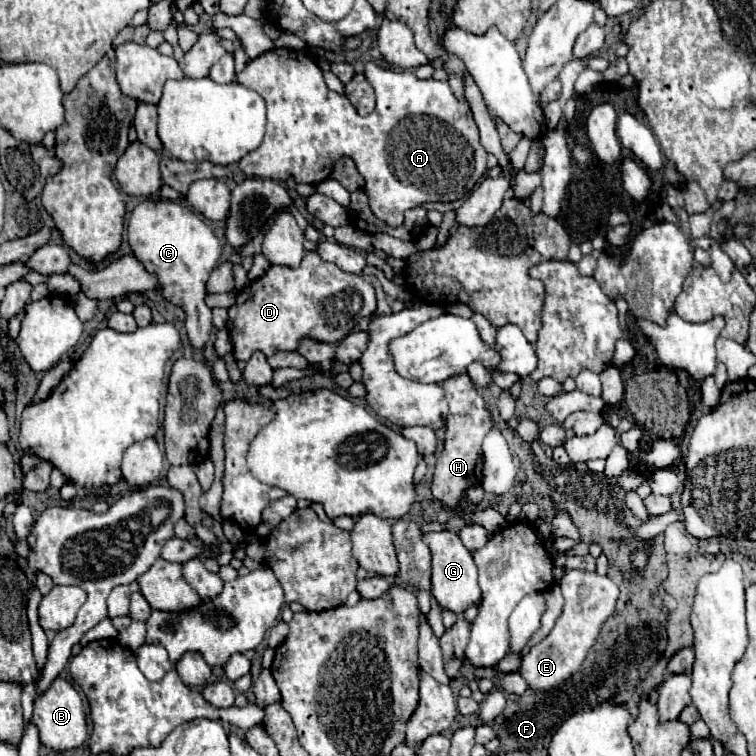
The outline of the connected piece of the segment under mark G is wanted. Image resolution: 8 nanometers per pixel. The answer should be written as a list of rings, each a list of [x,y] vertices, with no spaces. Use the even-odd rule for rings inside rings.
[[[446,530],[422,534],[422,540],[428,544],[432,552],[432,594],[438,600],[438,604],[456,614],[462,614],[472,604],[480,604],[478,570],[472,560],[472,554],[464,548],[460,536]]]

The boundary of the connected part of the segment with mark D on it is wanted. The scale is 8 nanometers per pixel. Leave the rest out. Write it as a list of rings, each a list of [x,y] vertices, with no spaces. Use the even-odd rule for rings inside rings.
[[[306,252],[302,264],[298,268],[288,268],[288,266],[270,266],[270,270],[244,286],[242,290],[236,292],[236,304],[228,310],[228,320],[226,328],[232,340],[232,354],[234,360],[248,360],[256,350],[260,350],[264,356],[272,356],[280,350],[296,352],[300,340],[318,340],[318,342],[328,342],[336,344],[344,340],[350,332],[356,330],[358,322],[366,316],[370,316],[376,310],[376,294],[374,286],[366,282],[362,276],[354,274],[344,274],[336,264],[322,260],[316,252]]]

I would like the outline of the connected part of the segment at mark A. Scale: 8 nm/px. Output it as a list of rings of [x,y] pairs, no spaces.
[[[274,48],[250,60],[246,68],[236,74],[236,82],[264,98],[268,122],[262,144],[238,162],[240,170],[246,176],[272,178],[280,182],[292,176],[296,182],[316,186],[330,176],[338,158],[350,156],[366,180],[364,190],[370,198],[372,212],[390,226],[400,226],[404,212],[420,206],[422,202],[454,202],[464,198],[486,172],[486,150],[480,144],[478,126],[472,120],[468,102],[456,100],[446,82],[438,82],[434,78],[418,80],[410,70],[392,72],[369,62],[365,65],[364,74],[376,97],[374,112],[368,116],[360,116],[346,96],[332,92],[324,82],[320,66],[304,52]]]

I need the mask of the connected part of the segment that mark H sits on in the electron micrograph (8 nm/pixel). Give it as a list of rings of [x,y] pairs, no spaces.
[[[458,374],[442,382],[446,392],[446,400],[450,404],[450,412],[446,418],[446,438],[444,450],[438,456],[434,480],[432,480],[432,494],[436,500],[444,502],[450,508],[458,508],[458,502],[464,498],[464,492],[480,484],[482,480],[482,440],[492,428],[490,412],[484,404],[484,398],[478,394],[476,386],[468,378],[468,374]]]

